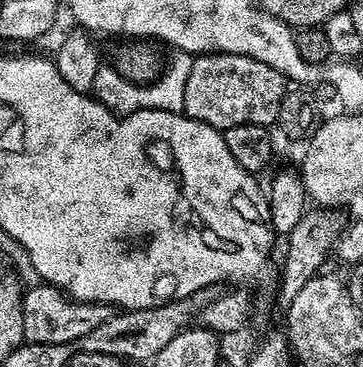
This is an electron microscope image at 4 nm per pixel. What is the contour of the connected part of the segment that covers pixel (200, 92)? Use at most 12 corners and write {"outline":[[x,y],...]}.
{"outline":[[255,57],[194,58],[184,114],[222,133],[276,124],[285,76]]}

